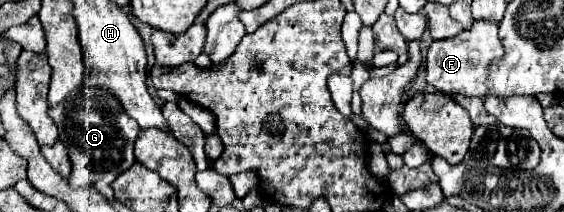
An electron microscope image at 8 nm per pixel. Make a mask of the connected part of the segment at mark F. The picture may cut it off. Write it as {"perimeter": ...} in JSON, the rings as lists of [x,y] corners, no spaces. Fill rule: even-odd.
{"perimeter":[[[475,21],[469,31],[463,31],[455,39],[433,41],[425,59],[427,83],[447,95],[461,93],[461,95],[485,97],[485,75],[489,73],[489,63],[503,55],[497,31],[499,31],[497,23]]]}

